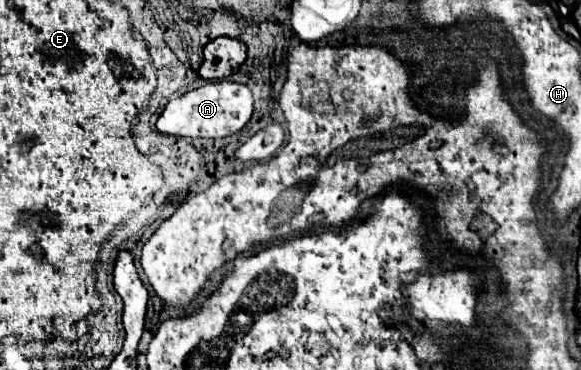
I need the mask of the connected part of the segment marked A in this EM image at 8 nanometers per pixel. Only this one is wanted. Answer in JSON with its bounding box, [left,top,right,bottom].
[155,80,253,138]

